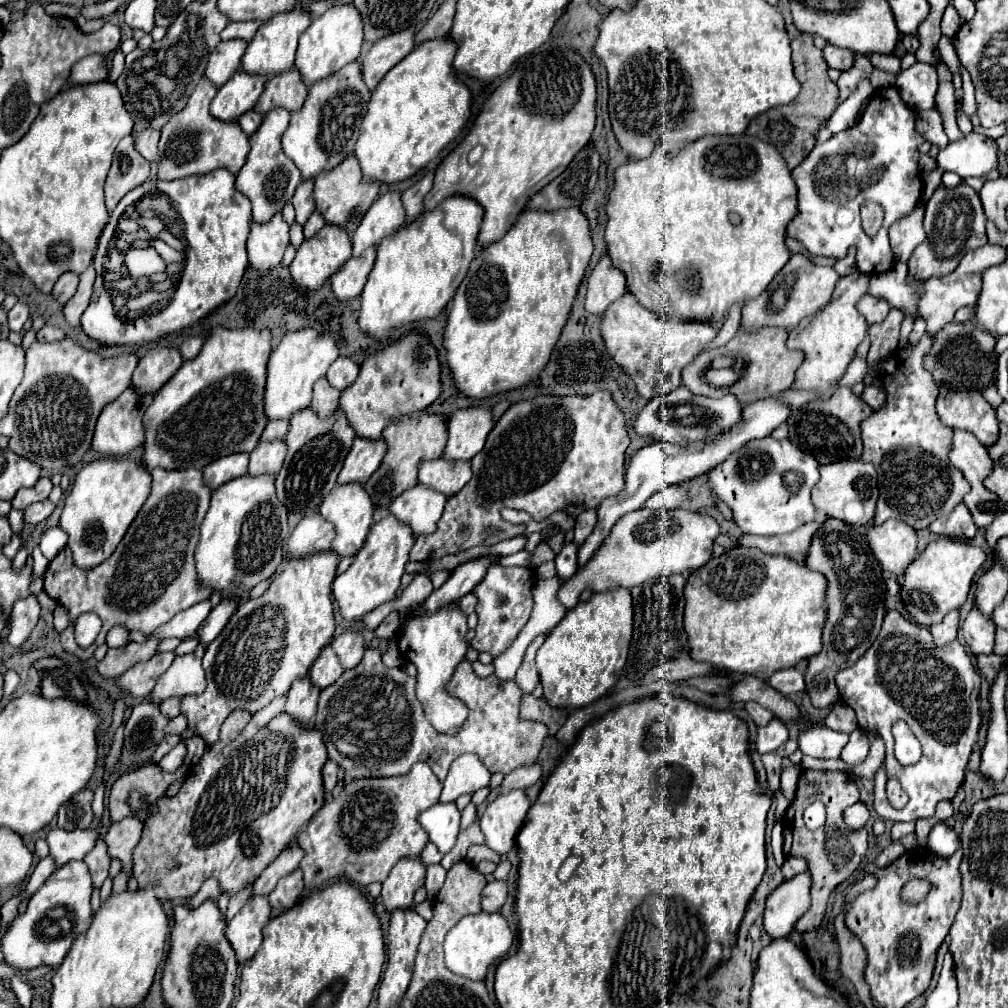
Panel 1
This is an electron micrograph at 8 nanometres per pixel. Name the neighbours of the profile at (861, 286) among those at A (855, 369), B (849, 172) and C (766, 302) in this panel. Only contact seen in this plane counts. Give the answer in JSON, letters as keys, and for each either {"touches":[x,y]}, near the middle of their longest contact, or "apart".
{"A":{"touches":[844,371]},"B":{"touches":[863,272]},"C":{"touches":[821,308]}}

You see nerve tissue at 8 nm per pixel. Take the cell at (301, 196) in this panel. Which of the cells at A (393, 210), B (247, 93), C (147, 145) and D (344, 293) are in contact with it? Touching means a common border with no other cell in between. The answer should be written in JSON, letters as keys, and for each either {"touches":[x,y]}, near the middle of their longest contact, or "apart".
{"A":"apart","B":"apart","C":"apart","D":"apart"}

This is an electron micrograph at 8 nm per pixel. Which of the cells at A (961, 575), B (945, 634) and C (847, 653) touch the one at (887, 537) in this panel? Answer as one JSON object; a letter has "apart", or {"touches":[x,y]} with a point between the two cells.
{"A":{"touches":[907,566]},"B":"apart","C":{"touches":[872,551]}}

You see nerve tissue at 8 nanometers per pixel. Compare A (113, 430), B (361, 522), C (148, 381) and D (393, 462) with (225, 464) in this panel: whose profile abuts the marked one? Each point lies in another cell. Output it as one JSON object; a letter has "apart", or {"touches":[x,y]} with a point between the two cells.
{"A":"apart","B":"apart","C":"apart","D":"apart"}

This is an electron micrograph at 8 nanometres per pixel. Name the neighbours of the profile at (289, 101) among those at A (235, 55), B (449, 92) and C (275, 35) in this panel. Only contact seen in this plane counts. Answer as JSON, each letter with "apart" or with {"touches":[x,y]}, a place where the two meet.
{"A":"apart","B":"apart","C":{"touches":[281,72]}}

